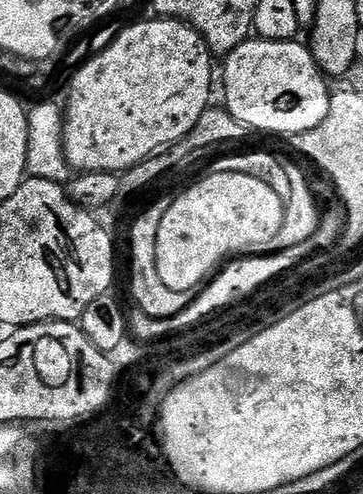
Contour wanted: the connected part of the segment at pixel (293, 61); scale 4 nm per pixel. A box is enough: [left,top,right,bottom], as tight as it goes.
[223,36,329,136]

